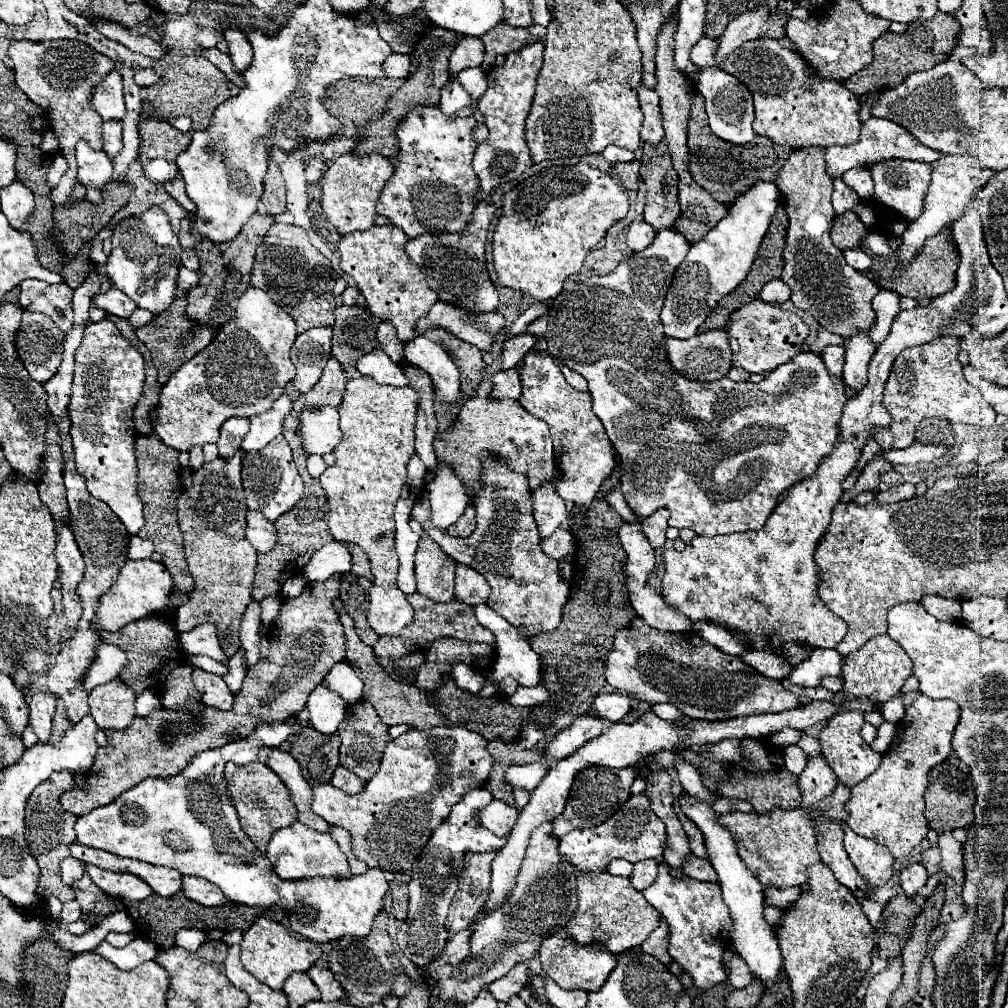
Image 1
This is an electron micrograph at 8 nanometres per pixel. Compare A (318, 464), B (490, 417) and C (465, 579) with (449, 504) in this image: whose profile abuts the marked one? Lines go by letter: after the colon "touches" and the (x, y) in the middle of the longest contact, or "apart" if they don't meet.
A: apart
B: touches (458, 477)
C: apart

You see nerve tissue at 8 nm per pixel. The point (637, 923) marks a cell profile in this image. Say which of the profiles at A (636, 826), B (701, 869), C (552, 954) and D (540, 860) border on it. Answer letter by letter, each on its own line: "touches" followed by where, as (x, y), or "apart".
A: touches (589, 871)
B: apart
C: touches (587, 945)
D: touches (576, 897)

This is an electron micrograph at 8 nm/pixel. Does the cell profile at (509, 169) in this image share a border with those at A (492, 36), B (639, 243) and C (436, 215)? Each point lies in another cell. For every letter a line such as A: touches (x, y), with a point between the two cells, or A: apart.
A: touches (525, 44)
B: apart
C: touches (474, 171)

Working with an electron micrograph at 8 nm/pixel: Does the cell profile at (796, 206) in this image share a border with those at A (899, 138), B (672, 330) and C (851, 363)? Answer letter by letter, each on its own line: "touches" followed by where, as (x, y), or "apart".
A: touches (826, 165)
B: touches (779, 193)
C: touches (858, 329)

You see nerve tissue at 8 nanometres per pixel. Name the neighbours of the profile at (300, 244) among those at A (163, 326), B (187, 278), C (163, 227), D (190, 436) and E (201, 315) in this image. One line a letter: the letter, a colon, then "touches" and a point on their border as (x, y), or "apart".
A: apart
B: apart
C: apart
D: touches (278, 305)
E: touches (256, 251)

